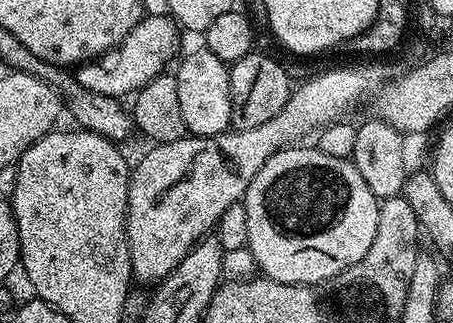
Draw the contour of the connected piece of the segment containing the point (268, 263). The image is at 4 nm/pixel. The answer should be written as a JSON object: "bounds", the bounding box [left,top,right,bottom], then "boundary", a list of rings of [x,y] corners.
{"bounds":[244,144,380,286],"boundary":[[[306,144],[291,146],[285,150],[277,150],[271,158],[266,161],[264,168],[256,172],[252,184],[248,184],[244,205],[248,212],[248,240],[247,247],[254,258],[254,265],[265,277],[292,284],[293,286],[317,286],[320,282],[326,282],[329,278],[335,278],[341,270],[347,270],[352,264],[364,260],[368,248],[372,248],[372,240],[376,240],[376,224],[378,223],[378,208],[380,199],[364,184],[364,176],[360,176],[358,169],[354,167],[353,161],[336,156],[328,156],[320,149],[311,148]]]}

